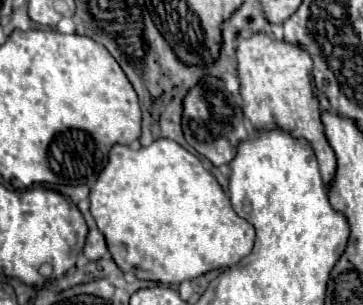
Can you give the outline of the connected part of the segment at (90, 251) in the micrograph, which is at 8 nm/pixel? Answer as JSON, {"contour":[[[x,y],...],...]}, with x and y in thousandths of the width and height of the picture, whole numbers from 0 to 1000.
{"contour":[[[248,751],[242,777],[237,777],[237,803],[231,803],[231,836],[237,836],[248,856],[270,856],[270,849],[281,849],[292,830],[298,830],[298,816],[292,816],[287,770],[281,770],[270,751]]]}

